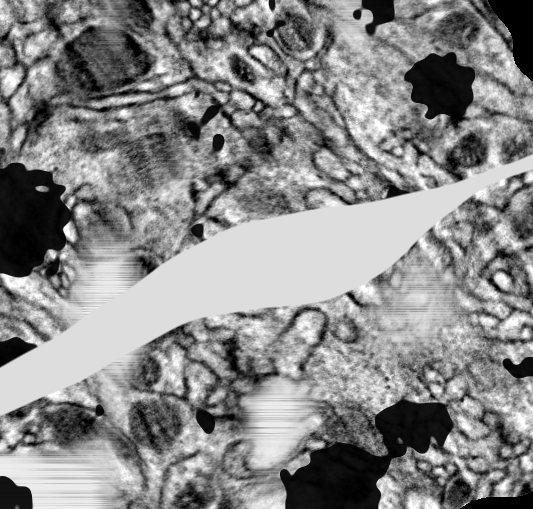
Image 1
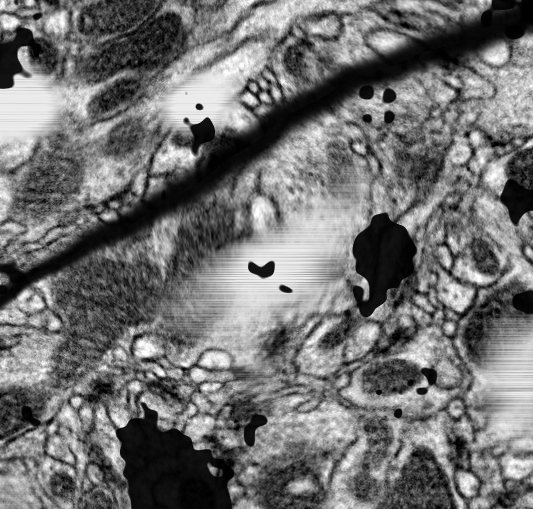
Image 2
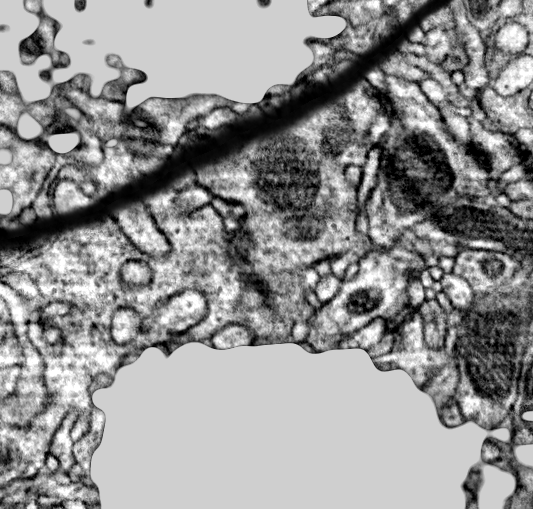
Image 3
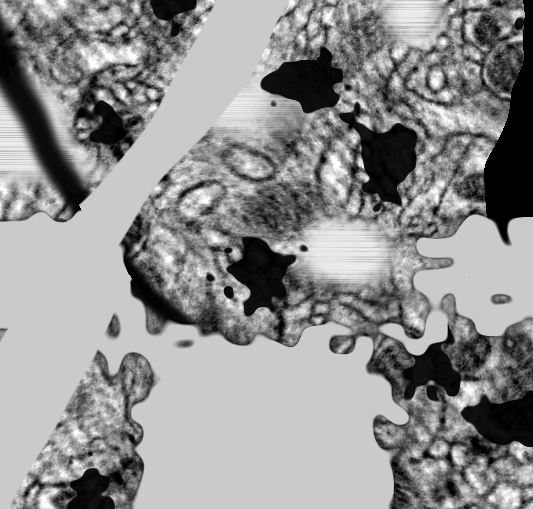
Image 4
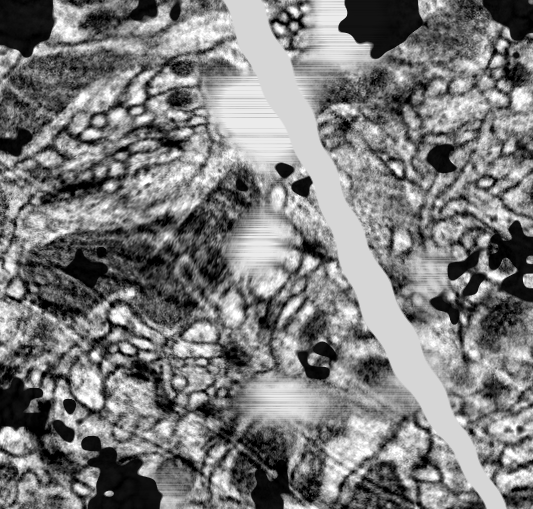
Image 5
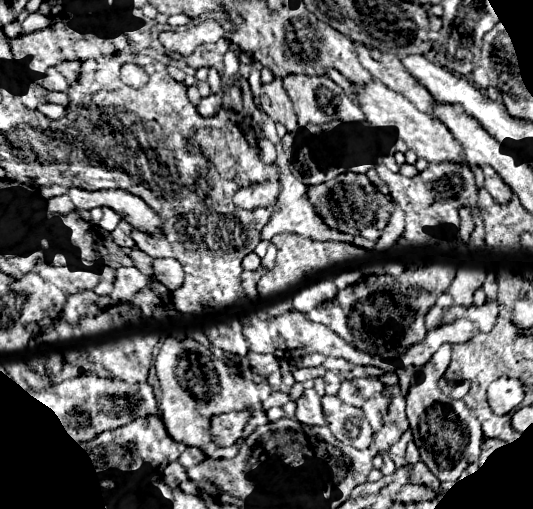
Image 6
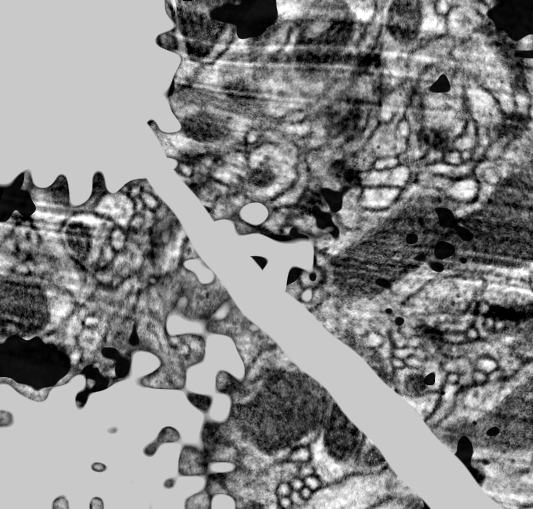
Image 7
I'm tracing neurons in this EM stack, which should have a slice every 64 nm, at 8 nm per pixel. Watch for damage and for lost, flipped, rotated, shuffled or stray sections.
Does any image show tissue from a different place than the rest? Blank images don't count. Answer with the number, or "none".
none

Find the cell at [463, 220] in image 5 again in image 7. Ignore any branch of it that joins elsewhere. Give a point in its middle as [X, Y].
[130, 258]

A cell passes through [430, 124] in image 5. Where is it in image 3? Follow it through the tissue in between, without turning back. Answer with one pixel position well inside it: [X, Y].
[290, 179]

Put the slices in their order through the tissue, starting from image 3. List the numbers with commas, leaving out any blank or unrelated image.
3, 1, 4, 6, 2, 7, 5

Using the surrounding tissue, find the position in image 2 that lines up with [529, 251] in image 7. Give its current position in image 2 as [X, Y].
[76, 275]

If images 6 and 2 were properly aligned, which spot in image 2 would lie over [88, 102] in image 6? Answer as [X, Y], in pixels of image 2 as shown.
[62, 297]

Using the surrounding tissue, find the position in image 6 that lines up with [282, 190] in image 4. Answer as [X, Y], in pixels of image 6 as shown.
[201, 220]

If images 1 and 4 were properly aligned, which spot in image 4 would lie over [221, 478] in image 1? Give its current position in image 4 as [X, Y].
[43, 62]

